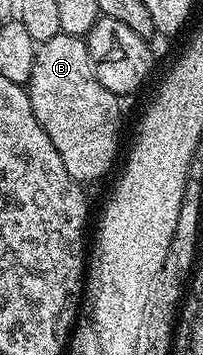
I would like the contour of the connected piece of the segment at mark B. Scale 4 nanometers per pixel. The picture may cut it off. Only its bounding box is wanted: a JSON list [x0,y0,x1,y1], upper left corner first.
[27,33,122,185]

